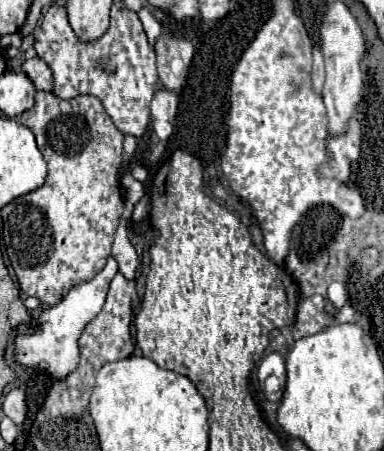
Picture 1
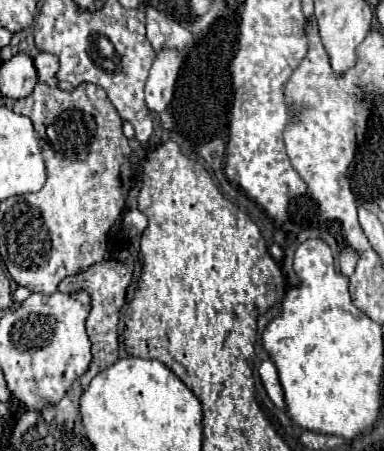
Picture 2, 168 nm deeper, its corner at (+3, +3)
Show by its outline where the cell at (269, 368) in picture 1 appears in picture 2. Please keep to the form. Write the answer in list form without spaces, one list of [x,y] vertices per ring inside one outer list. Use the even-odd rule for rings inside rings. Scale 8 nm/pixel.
[[[268,359],[260,365],[260,377],[262,377],[262,383],[264,383],[264,389],[268,393],[268,397],[272,399],[272,403],[278,407],[278,409],[286,409],[286,401],[284,401],[284,391],[282,391],[282,385],[278,381],[278,371],[276,371],[276,365]]]

